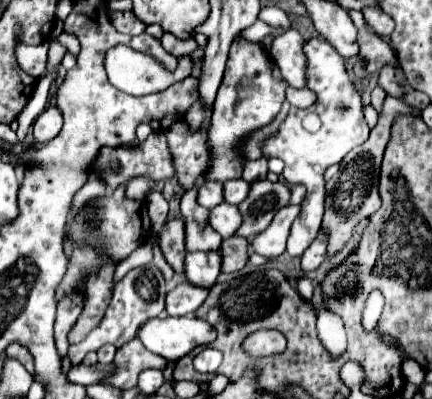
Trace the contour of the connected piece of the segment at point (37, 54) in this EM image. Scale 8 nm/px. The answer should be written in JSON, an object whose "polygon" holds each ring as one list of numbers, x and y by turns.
{"polygon":[[20,40,16,44,16,60,18,60,18,66,38,78,46,66,46,52,48,52,48,44,40,44,40,46,26,46,22,44]]}

